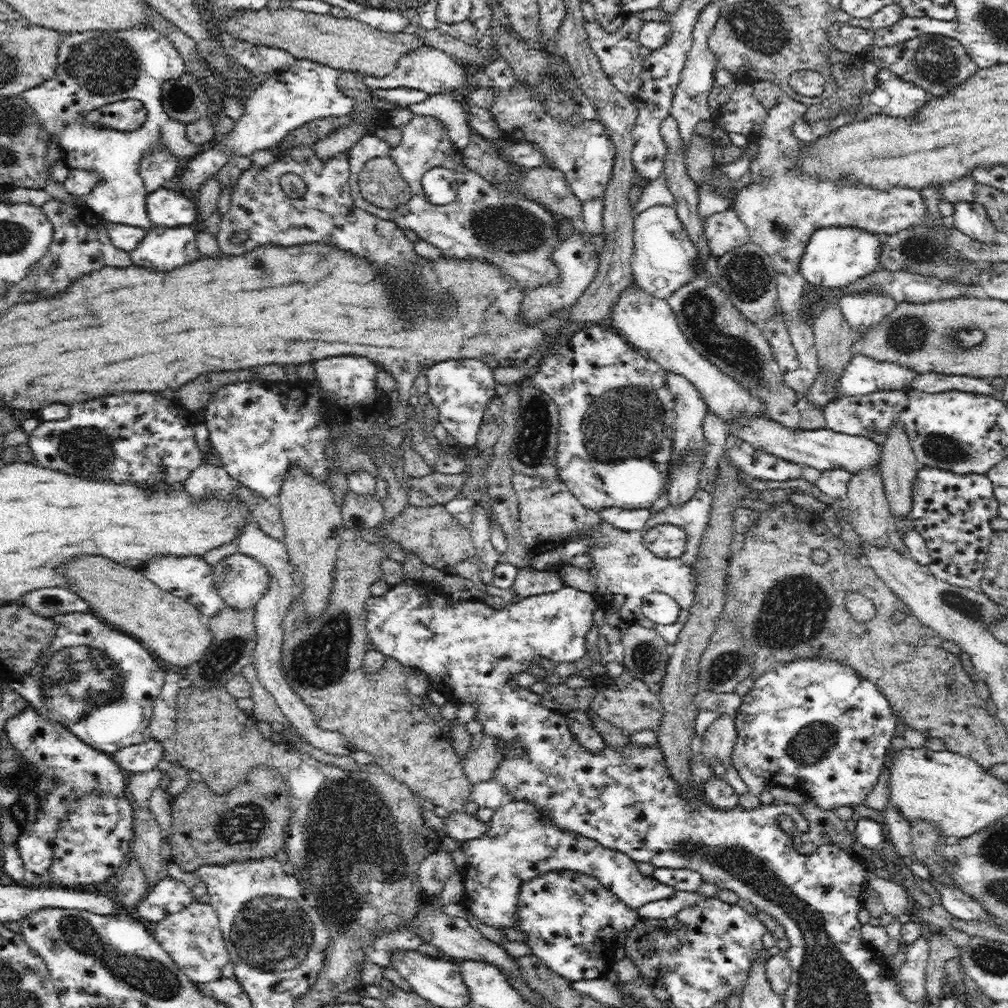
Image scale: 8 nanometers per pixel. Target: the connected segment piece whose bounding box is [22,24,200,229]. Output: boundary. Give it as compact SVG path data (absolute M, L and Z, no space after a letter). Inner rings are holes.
M136 26L128 30L85 30L62 33L58 42L58 64L56 76L42 84L23 92L26 102L32 107L39 125L55 138L63 152L63 158L69 169L83 168L95 170L100 182L85 196L87 205L97 212L105 221L127 224L149 229L153 224L146 210L146 190L144 181L138 173L140 160L146 152L154 148L163 148L184 162L196 157L200 148L188 140L186 125L167 116L162 110L160 90L166 80L180 78L184 74L186 64L184 58L176 50L173 43L161 35L153 26ZM127 99L140 100L147 111L144 124L133 131L117 131L106 127L98 127L86 123L82 113L102 110L108 104Z

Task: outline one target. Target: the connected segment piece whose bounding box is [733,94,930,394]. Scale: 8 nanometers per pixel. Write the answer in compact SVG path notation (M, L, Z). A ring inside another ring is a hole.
M782 95L778 104L767 111L766 122L764 122L762 130L760 130L759 134L754 137L754 140L757 144L759 144L759 151L755 156L755 159L751 162L751 165L748 170L748 177L751 179L751 183L740 188L738 192L736 192L736 196L734 196L734 207L733 210L737 212L739 219L747 226L749 230L749 235L751 236L751 241L754 244L757 244L768 256L771 258L771 263L773 264L774 270L776 271L776 286L777 286L777 303L778 308L781 310L783 314L783 319L785 325L787 326L787 332L789 333L792 345L797 350L798 358L799 358L799 366L797 370L791 371L790 373L786 373L784 376L784 383L786 383L792 390L795 390L798 394L803 394L804 390L808 390L812 384L816 381L817 375L819 374L819 362L817 359L817 350L815 346L814 332L812 323L809 322L808 316L804 314L802 309L802 294L804 294L804 284L806 284L806 279L800 273L800 260L802 260L802 254L804 254L804 250L806 250L806 246L812 234L816 232L816 230L820 228L828 228L828 227L856 227L864 230L870 231L870 233L874 233L878 235L878 237L896 234L896 232L900 232L900 230L904 230L904 228L912 228L912 226L916 226L916 224L928 224L930 222L930 217L928 217L928 209L926 209L926 203L924 203L924 197L920 196L920 192L918 190L910 190L910 188L892 188L892 190L870 190L870 188L856 188L856 186L852 186L852 184L838 184L838 182L828 182L828 180L822 180L822 178L816 178L815 176L804 176L804 174L800 174L800 172L796 172L796 168L792 168L795 164L795 160L792 158L796 158L800 152L800 148L802 146L806 146L807 144L802 144L800 140L798 140L791 131L792 125L800 118L804 117L804 114L807 110L807 107L800 102L789 98L789 96Z

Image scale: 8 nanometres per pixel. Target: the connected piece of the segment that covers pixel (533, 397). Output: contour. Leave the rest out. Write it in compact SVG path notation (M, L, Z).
M531 378L523 380L518 385L520 393L520 408L515 423L516 435L509 450L513 470L528 476L559 479L556 469L556 450L559 434L559 410L557 404L547 394L536 388Z

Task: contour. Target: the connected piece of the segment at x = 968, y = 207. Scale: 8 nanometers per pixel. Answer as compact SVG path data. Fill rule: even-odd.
M975 200L957 202L950 220L953 227L967 234L970 238L980 242L998 244L998 230L989 219L985 207Z

